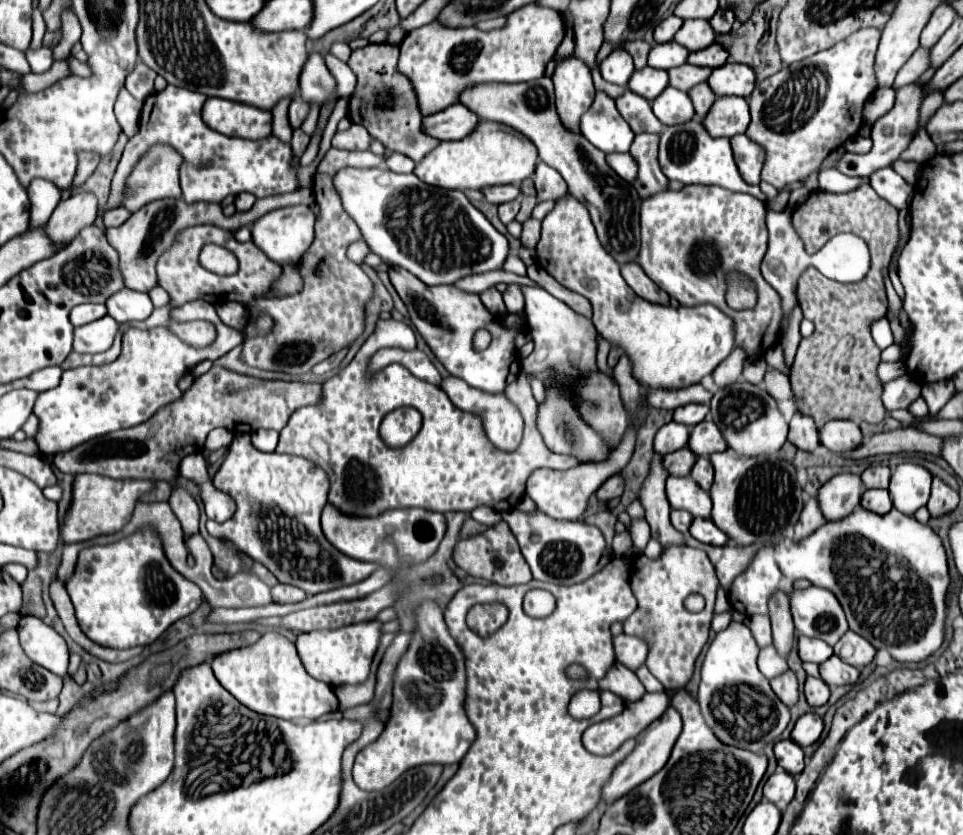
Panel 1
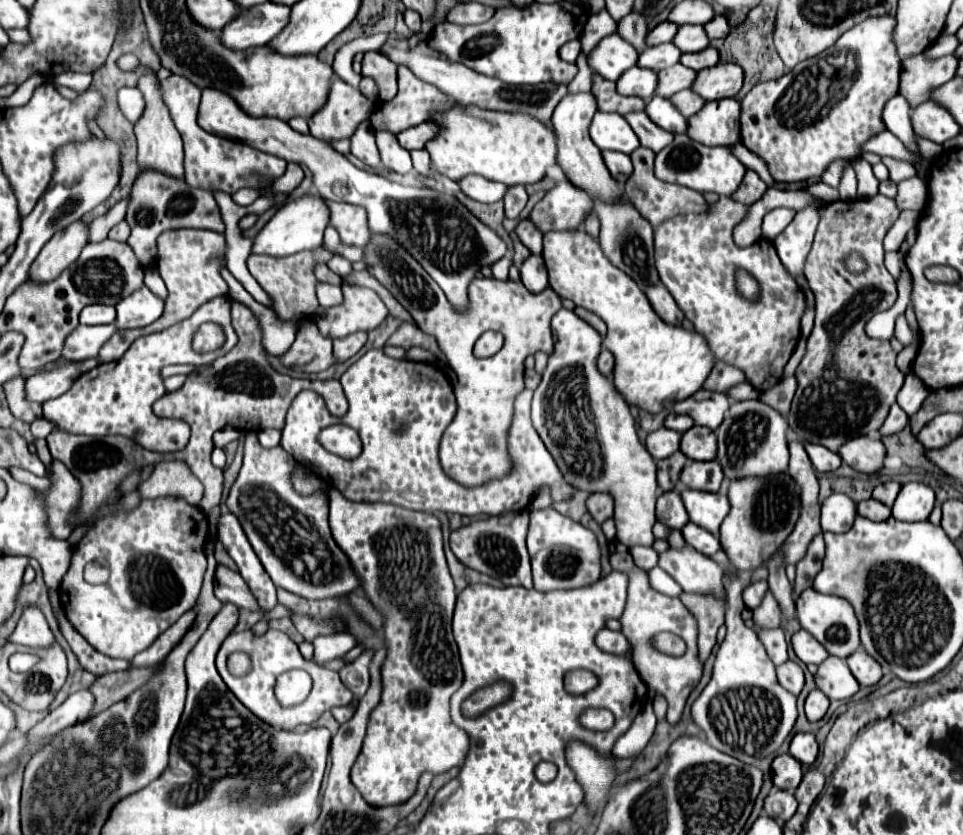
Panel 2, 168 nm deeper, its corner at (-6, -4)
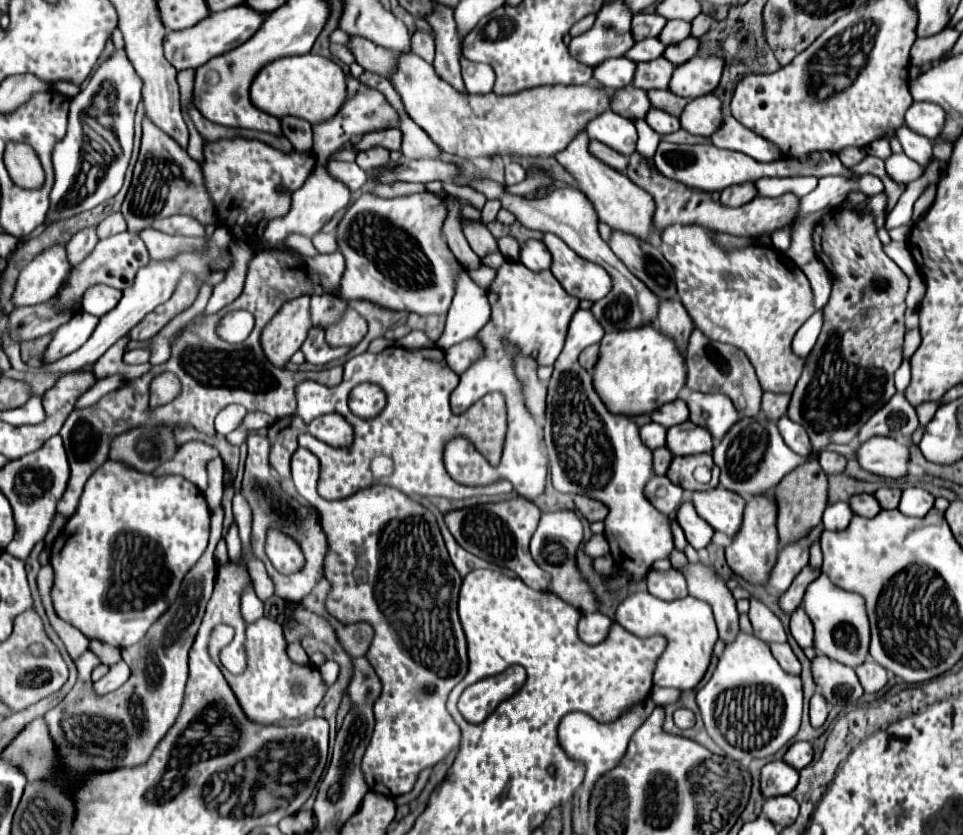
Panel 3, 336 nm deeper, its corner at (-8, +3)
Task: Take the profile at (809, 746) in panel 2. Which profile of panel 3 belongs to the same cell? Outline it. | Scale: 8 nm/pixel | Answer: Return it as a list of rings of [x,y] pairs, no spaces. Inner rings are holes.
[[[805,741],[793,743],[793,745],[787,749],[785,757],[783,757],[783,761],[785,761],[787,765],[791,765],[793,769],[797,769],[797,771],[801,771],[803,767],[807,767],[807,765],[811,763],[811,759],[813,759],[813,749],[811,749],[811,745],[805,743]]]

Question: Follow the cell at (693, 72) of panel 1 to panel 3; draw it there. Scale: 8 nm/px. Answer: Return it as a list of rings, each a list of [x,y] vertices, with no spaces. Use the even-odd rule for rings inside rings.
[[[663,57],[653,59],[653,61],[645,61],[645,63],[637,63],[637,73],[633,77],[633,85],[643,91],[667,89],[673,69],[675,69],[675,65]]]

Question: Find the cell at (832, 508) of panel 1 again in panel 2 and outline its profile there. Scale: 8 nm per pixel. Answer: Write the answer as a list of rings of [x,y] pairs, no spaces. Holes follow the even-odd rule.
[[[831,494],[821,504],[823,532],[847,532],[857,516],[857,504],[847,494]]]

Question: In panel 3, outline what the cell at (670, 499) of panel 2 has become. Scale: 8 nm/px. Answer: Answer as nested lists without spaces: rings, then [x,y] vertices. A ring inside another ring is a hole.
[[[653,475],[645,487],[645,497],[653,507],[657,507],[661,513],[673,517],[677,507],[683,503],[685,491],[677,485],[673,485],[667,477]]]

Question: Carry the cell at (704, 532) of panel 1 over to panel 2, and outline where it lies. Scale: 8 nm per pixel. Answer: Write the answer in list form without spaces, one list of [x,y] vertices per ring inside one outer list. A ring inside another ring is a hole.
[[[691,522],[683,528],[683,538],[685,538],[685,542],[689,546],[697,548],[705,556],[713,556],[715,552],[721,550],[721,542],[719,542],[717,536],[713,536],[705,528],[699,528],[697,524],[691,524]]]

